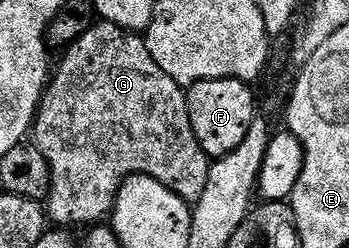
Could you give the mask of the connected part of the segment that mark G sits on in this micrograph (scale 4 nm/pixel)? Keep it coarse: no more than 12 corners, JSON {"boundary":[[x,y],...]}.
{"boundary":[[96,22],[33,125],[55,226],[130,176],[182,200],[212,161],[142,35]]}

